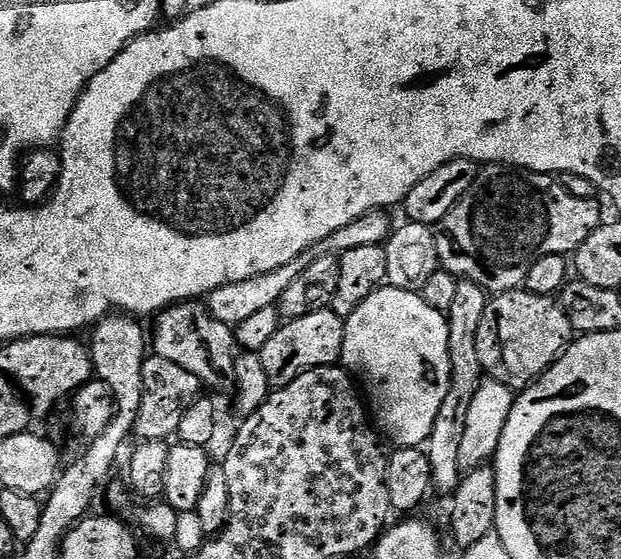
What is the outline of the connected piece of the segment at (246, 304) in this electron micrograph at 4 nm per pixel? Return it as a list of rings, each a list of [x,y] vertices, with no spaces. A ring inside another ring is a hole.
[[[383,209],[366,212],[361,218],[355,218],[353,222],[346,224],[346,228],[338,228],[338,232],[334,232],[326,240],[318,243],[317,246],[312,246],[310,249],[302,251],[298,257],[290,260],[288,264],[282,264],[280,268],[274,268],[265,274],[256,274],[250,280],[231,282],[222,288],[212,291],[206,298],[208,311],[218,321],[227,326],[233,328],[240,326],[242,320],[250,320],[250,316],[254,316],[254,312],[258,312],[261,308],[276,306],[280,301],[282,292],[286,292],[286,288],[302,272],[302,268],[310,268],[310,264],[315,258],[320,258],[323,254],[339,256],[350,252],[350,248],[366,248],[367,246],[381,245],[390,234],[388,218],[384,214],[387,213]]]

